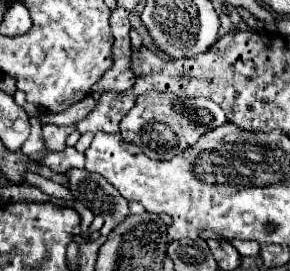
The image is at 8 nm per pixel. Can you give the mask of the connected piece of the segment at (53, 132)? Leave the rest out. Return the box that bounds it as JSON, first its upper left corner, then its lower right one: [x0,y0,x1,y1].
[42,124,76,150]

